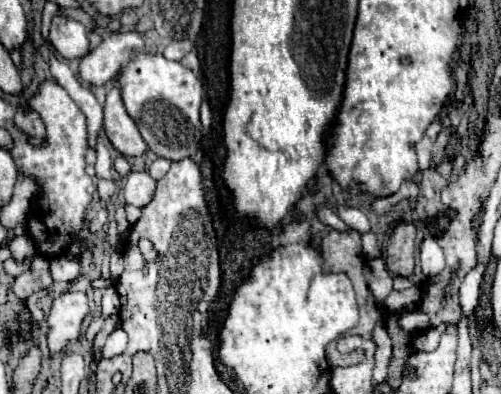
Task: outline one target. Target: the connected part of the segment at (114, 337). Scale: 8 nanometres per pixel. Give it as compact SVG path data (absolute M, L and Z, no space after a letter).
M116 328L116 330L108 336L108 340L106 340L106 344L104 344L104 348L102 348L102 356L104 356L104 358L112 358L112 356L116 356L116 354L122 354L122 352L126 350L126 342L128 342L126 332L124 332L122 328Z

